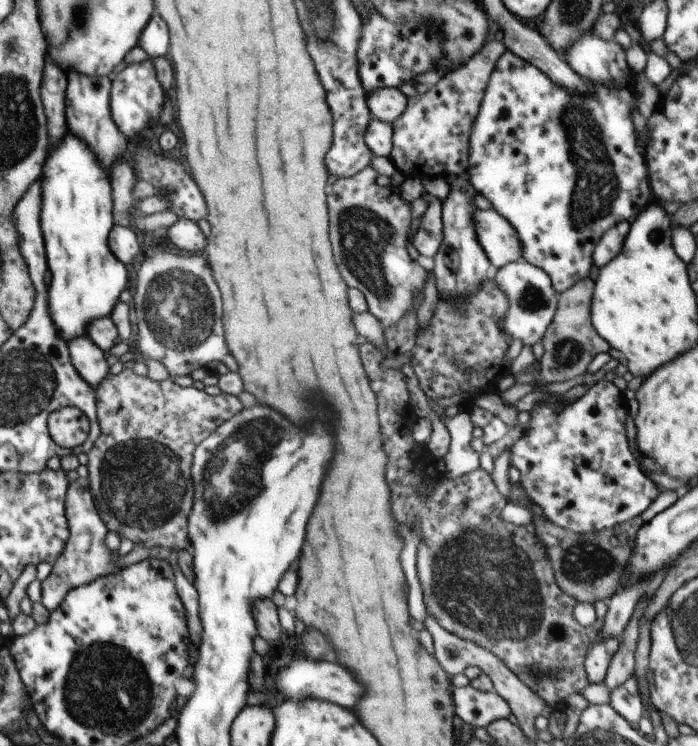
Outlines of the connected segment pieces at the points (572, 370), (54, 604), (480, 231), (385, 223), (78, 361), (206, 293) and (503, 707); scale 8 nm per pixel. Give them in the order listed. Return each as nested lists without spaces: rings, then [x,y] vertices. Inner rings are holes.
[[[586,277],[573,284],[568,290],[559,293],[557,309],[543,336],[544,354],[540,360],[541,369],[538,379],[534,383],[518,384],[499,393],[502,401],[508,405],[516,405],[520,398],[535,390],[535,386],[564,381],[578,374],[585,374],[588,364],[600,352],[607,352],[611,346],[598,334],[591,321],[591,300],[595,282]]]
[[[79,477],[72,481],[68,487],[66,515],[71,535],[67,540],[63,555],[60,555],[59,559],[53,564],[51,574],[41,582],[40,602],[50,612],[58,610],[66,596],[75,588],[82,587],[120,570],[116,551],[111,551],[106,546],[106,534],[110,529],[100,518],[89,486],[88,477]]]
[[[478,209],[474,222],[481,247],[497,269],[511,262],[525,261],[517,230],[496,209]]]
[[[368,165],[354,176],[336,180],[332,192],[328,194],[328,210],[330,210],[330,242],[334,248],[334,260],[340,268],[340,274],[344,276],[344,282],[350,288],[358,288],[366,296],[368,310],[385,328],[397,323],[411,311],[413,300],[418,293],[422,293],[429,272],[420,266],[418,261],[412,260],[406,250],[406,240],[412,220],[410,204],[398,198],[399,188],[379,186],[376,183],[378,176],[376,170]]]
[[[88,336],[72,339],[68,345],[72,364],[80,376],[95,389],[110,374],[106,353]]]
[[[158,252],[143,257],[137,273],[133,296],[138,325],[137,352],[162,362],[169,376],[191,375],[210,362],[222,362],[230,370],[238,370],[224,340],[220,290],[202,256]]]
[[[470,685],[454,687],[453,701],[456,714],[474,729],[507,719],[511,713],[510,705],[495,690],[479,691]]]

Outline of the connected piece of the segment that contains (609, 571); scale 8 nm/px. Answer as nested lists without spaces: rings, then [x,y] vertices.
[[[520,482],[511,485],[506,500],[529,508],[533,513],[534,534],[547,550],[556,582],[565,593],[574,597],[578,603],[589,602],[594,604],[596,600],[606,602],[610,596],[624,586],[622,572],[624,572],[624,566],[627,564],[632,548],[634,548],[634,536],[644,522],[640,515],[617,524],[614,528],[590,534],[576,534],[542,516],[542,513],[526,496],[524,487]]]

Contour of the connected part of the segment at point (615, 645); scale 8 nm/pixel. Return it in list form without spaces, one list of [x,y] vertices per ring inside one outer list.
[[[610,637],[601,643],[594,642],[586,653],[583,665],[590,683],[605,682],[605,676],[609,669],[612,657],[619,649],[620,639]]]

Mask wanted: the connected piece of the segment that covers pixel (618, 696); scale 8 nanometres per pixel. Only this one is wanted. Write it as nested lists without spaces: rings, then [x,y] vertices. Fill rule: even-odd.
[[[634,676],[611,692],[609,704],[630,724],[638,724],[640,719],[646,716],[645,706],[639,692],[639,685]]]

